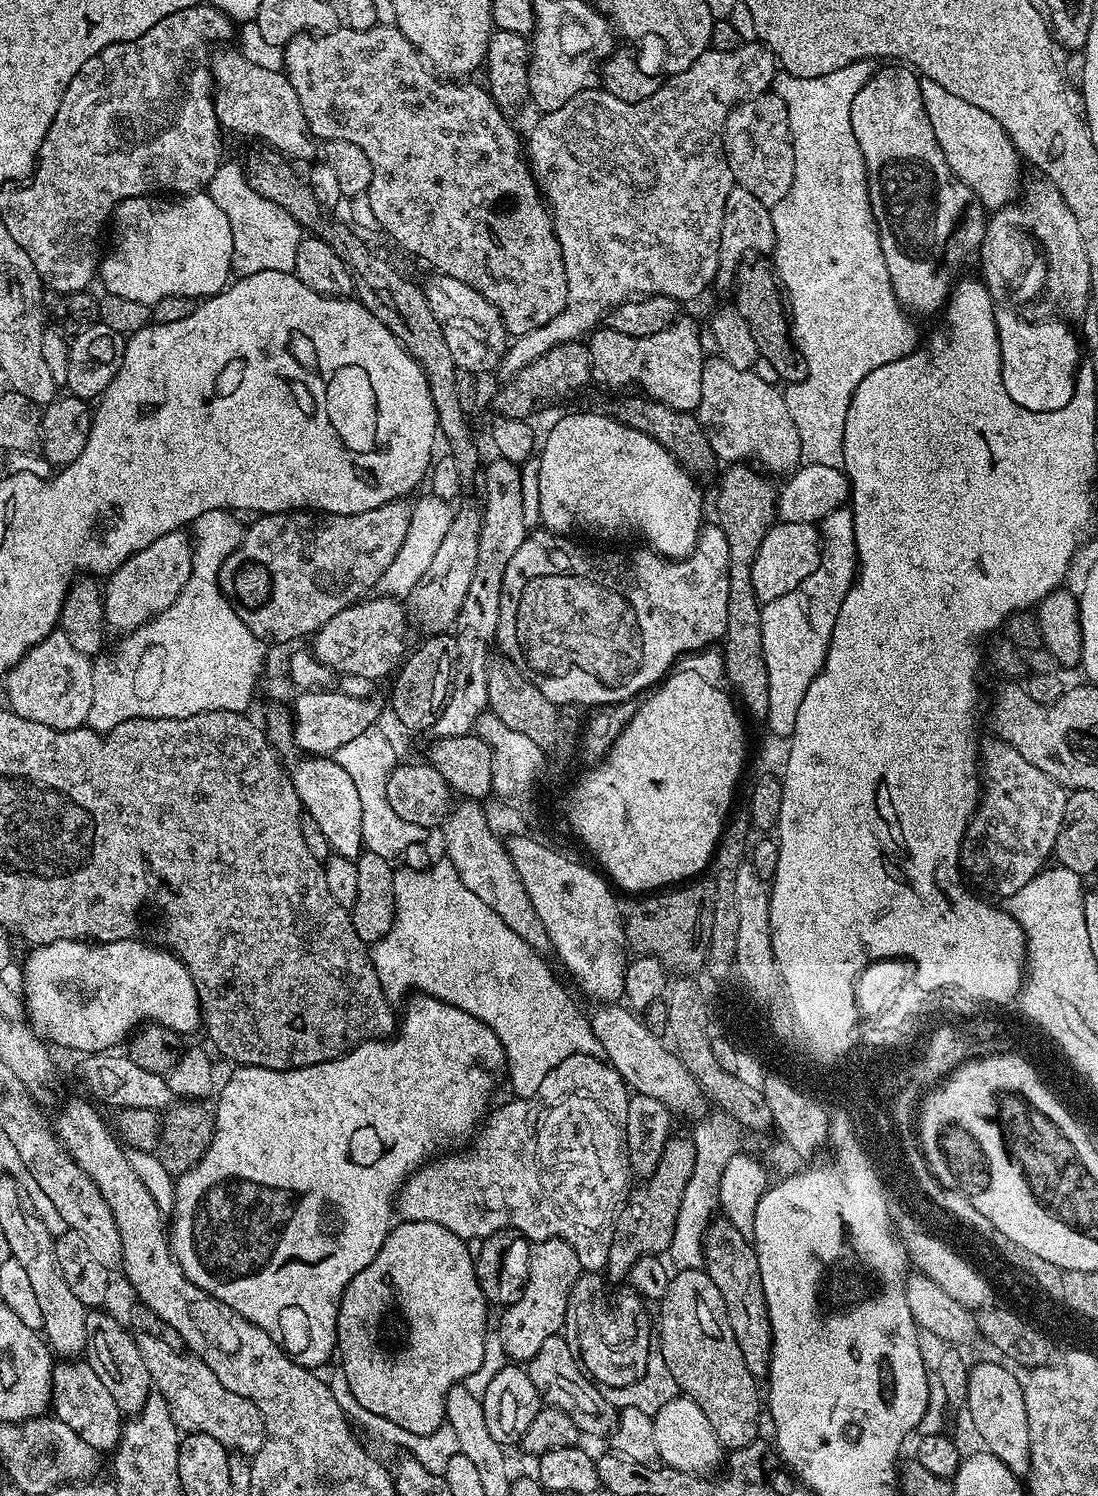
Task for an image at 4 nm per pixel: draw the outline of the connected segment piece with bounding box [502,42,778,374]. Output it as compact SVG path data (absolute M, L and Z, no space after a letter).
M759 42L751 43L741 43L739 48L729 52L715 50L703 52L701 56L695 57L689 63L693 63L689 68L682 69L677 76L670 77L668 81L665 79L659 90L642 102L631 104L625 100L611 98L596 100L597 89L591 88L585 92L574 94L574 98L570 98L570 102L566 102L566 106L553 112L545 112L539 117L541 120L532 128L532 137L526 140L526 152L530 157L530 166L534 171L534 176L550 205L552 219L556 225L556 237L565 251L564 269L566 270L568 297L564 309L553 320L546 322L546 326L542 326L538 330L530 330L511 341L508 351L504 353L503 371L508 371L508 374L518 373L524 367L530 366L531 363L542 358L552 347L556 347L560 343L572 340L583 341L585 337L596 331L613 306L619 306L629 298L669 296L677 302L685 302L684 300L692 300L695 296L702 295L708 287L713 287L716 272L720 269L720 231L724 221L726 198L734 187L727 154L724 152L724 123L727 122L727 116L731 114L732 108L737 107L741 102L755 101L752 100L755 96L760 96L767 88L769 91L773 87L778 76L778 61L774 53Z

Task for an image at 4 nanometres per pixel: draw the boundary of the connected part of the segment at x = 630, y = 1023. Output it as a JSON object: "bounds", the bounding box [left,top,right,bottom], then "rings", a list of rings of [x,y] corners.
{"bounds":[590,1003,706,1116],"rings":[[[619,1003],[605,1004],[597,1007],[597,1012],[590,1016],[592,1033],[596,1036],[599,1049],[602,1052],[604,1050],[607,1063],[611,1064],[633,1093],[662,1102],[673,1114],[685,1112],[692,1116],[702,1111],[706,1096],[694,1074],[663,1039],[650,1034],[643,1019],[635,1011],[620,1007]]]}

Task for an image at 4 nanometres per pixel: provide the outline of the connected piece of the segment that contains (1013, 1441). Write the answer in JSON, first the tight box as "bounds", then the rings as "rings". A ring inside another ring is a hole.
{"bounds":[966,1364,1030,1477],"rings":[[[980,1364],[971,1369],[968,1374],[968,1403],[966,1411],[980,1435],[980,1440],[987,1451],[996,1455],[1016,1477],[1027,1477],[1030,1466],[1030,1426],[1026,1424],[1026,1402],[1024,1401],[1024,1386],[1021,1377],[1011,1372],[1011,1367],[1003,1368],[1000,1364]]]}

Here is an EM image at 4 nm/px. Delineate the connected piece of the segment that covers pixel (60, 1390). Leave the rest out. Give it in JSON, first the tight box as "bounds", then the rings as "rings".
{"bounds":[50,1358,125,1450],"rings":[[[68,1358],[53,1367],[50,1404],[54,1409],[54,1416],[70,1426],[92,1448],[112,1450],[119,1444],[125,1426],[120,1407],[118,1402],[114,1402],[114,1394],[110,1394],[106,1386],[102,1386],[102,1381],[98,1374],[94,1374],[87,1359]]]}

